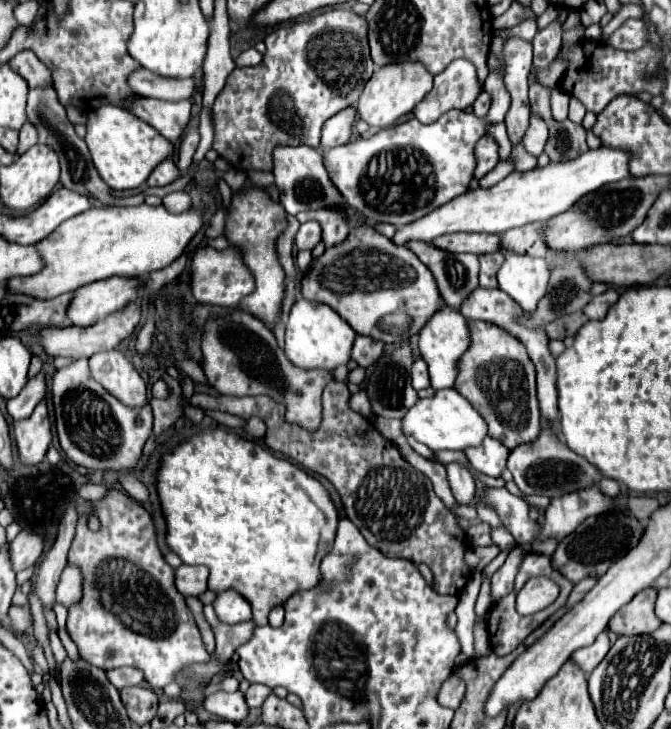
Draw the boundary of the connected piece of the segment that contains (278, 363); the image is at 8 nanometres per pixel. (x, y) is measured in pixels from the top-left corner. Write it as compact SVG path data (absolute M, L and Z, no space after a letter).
M231 313L221 319L211 319L203 335L203 371L209 383L221 395L269 395L285 405L285 421L297 423L303 429L317 431L321 425L321 393L333 379L325 369L299 369L295 367L277 345L273 331L249 313Z

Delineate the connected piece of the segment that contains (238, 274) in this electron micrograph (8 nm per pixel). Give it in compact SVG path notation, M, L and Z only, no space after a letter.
M201 247L193 253L191 259L191 273L189 273L189 287L193 297L199 303L211 303L221 307L237 307L239 301L255 289L253 275L241 261L241 253L237 249L223 249L217 251L213 247Z

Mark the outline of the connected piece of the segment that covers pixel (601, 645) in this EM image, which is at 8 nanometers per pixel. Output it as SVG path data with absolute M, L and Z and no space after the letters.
M601 633L601 637L597 637L597 641L593 645L587 645L587 647L577 649L571 655L571 659L589 675L593 671L593 667L597 667L601 663L601 659L609 651L609 647L611 647L611 643L609 643L607 633Z

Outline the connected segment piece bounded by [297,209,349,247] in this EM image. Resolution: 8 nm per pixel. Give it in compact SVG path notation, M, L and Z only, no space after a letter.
M317 209L317 211L303 211L297 215L299 223L305 221L319 221L323 227L323 241L327 247L341 243L347 233L349 233L349 223L345 221L345 217L341 217L341 213L337 213L337 209Z

